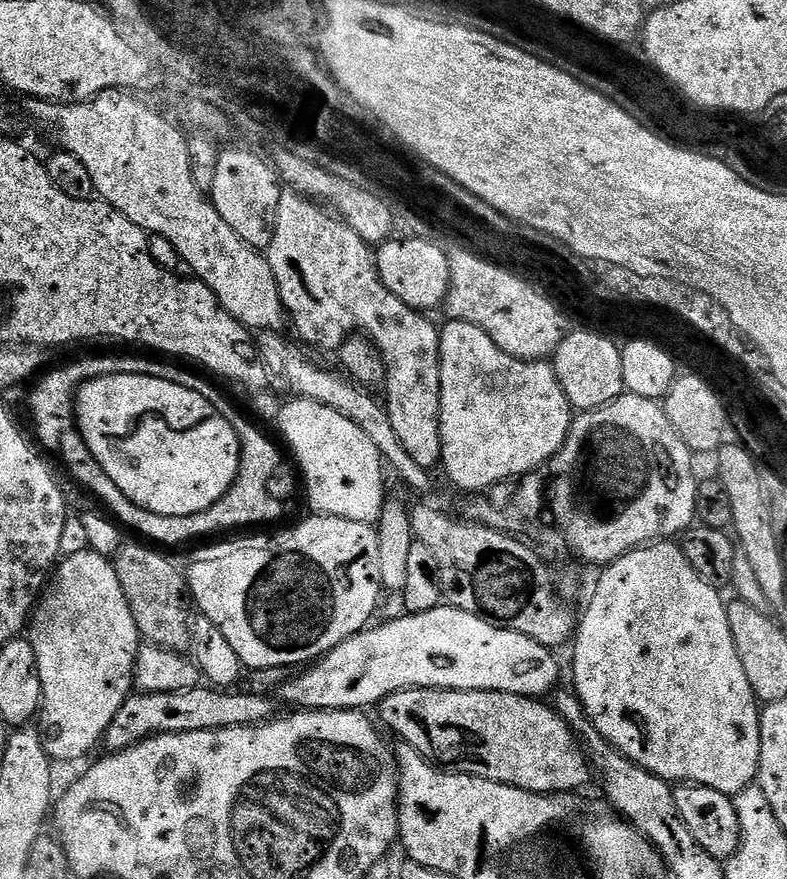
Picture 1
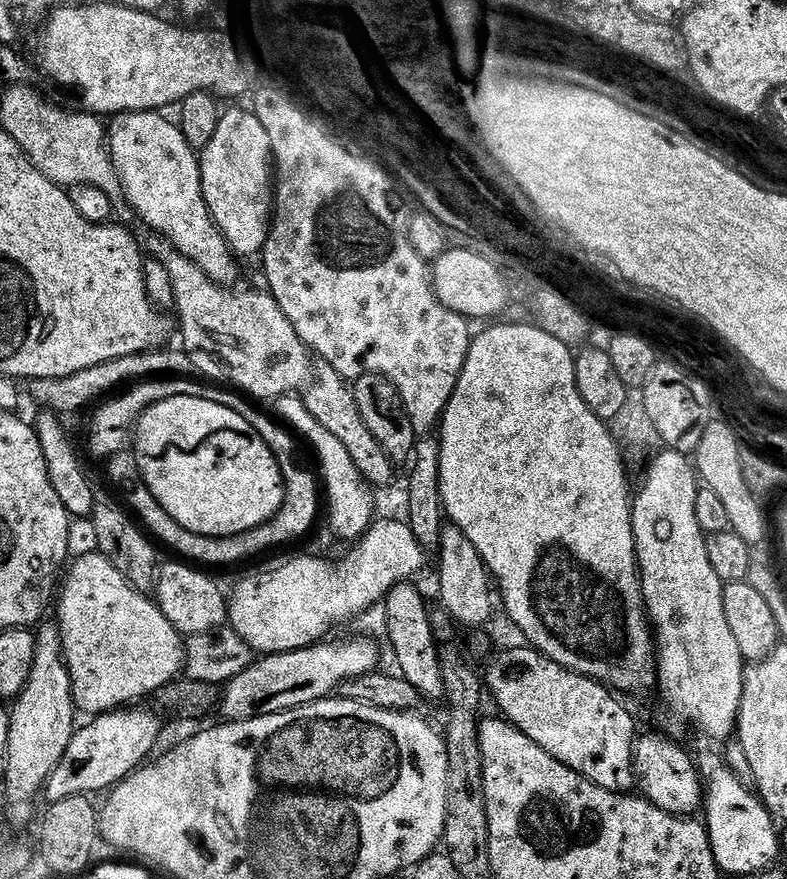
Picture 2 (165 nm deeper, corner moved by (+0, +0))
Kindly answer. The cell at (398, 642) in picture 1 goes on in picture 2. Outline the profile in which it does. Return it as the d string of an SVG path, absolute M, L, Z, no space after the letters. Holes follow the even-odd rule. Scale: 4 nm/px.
M344 640L341 644L321 642L293 652L264 654L249 663L242 674L223 685L218 712L225 721L249 720L266 714L278 714L327 700L340 685L367 672L377 671L376 648L368 640Z

